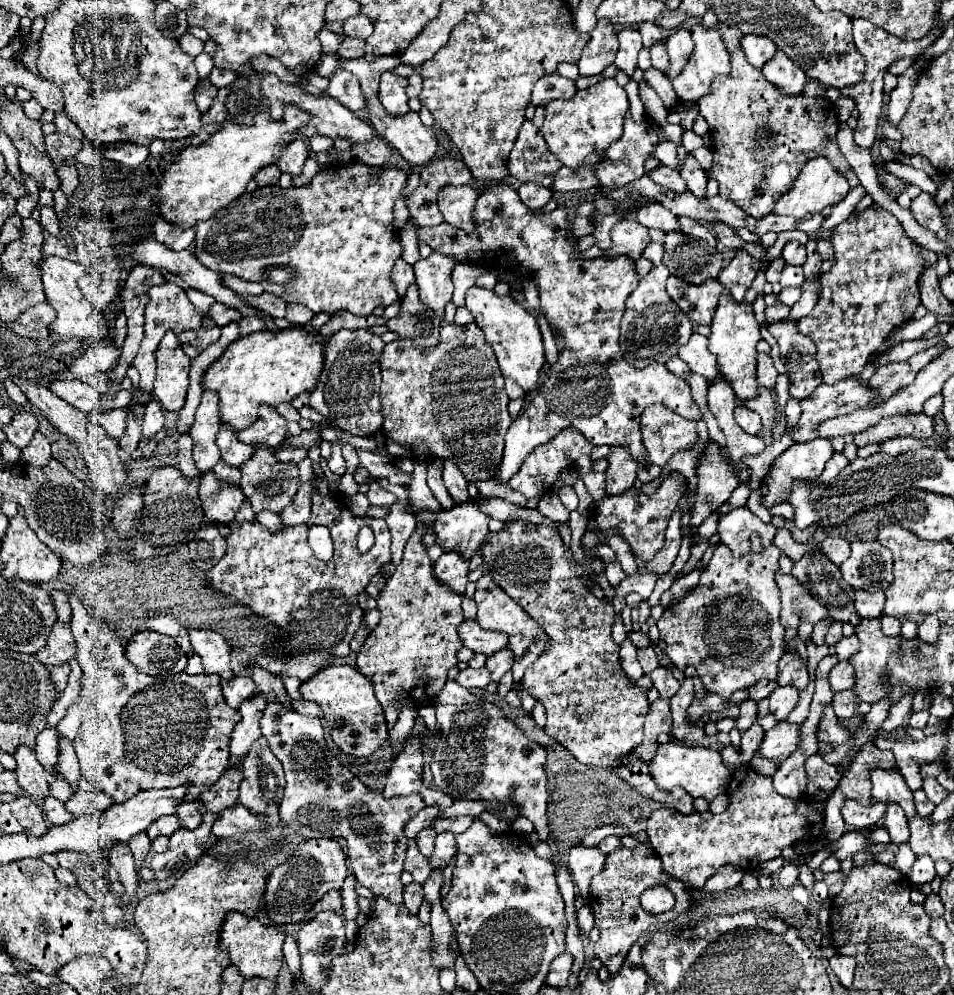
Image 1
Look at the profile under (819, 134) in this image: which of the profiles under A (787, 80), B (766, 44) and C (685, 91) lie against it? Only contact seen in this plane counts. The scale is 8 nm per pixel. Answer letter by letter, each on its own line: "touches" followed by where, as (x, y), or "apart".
A: touches (778, 87)
B: touches (745, 55)
C: touches (729, 61)

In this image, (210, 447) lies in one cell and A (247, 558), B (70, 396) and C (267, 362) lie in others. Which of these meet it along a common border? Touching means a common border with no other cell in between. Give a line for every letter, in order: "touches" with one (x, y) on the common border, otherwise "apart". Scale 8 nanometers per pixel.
A: apart
B: apart
C: touches (218, 403)

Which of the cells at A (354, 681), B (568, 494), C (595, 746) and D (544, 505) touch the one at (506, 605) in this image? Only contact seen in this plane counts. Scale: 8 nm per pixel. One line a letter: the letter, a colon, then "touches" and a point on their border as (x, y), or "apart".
A: apart
B: apart
C: touches (527, 615)
D: apart

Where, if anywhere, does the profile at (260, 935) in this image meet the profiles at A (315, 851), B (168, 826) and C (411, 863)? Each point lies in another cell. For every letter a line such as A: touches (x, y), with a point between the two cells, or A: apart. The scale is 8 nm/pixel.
A: touches (275, 924)
B: apart
C: apart

